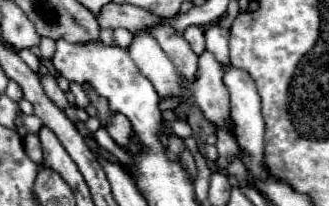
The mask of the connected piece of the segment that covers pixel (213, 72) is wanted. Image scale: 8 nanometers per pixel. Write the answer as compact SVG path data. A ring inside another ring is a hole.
M211 51L199 55L195 81L191 83L193 99L203 111L203 115L215 123L231 129L229 121L229 93L223 81L223 65L215 59Z

